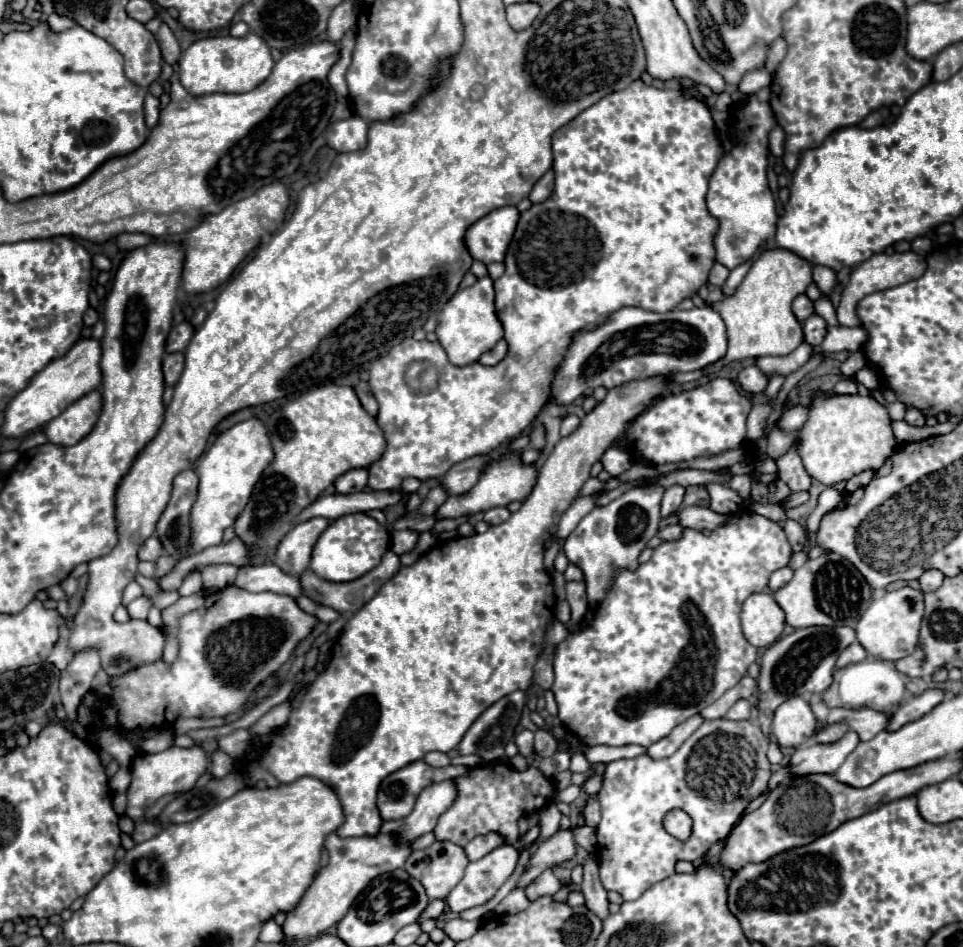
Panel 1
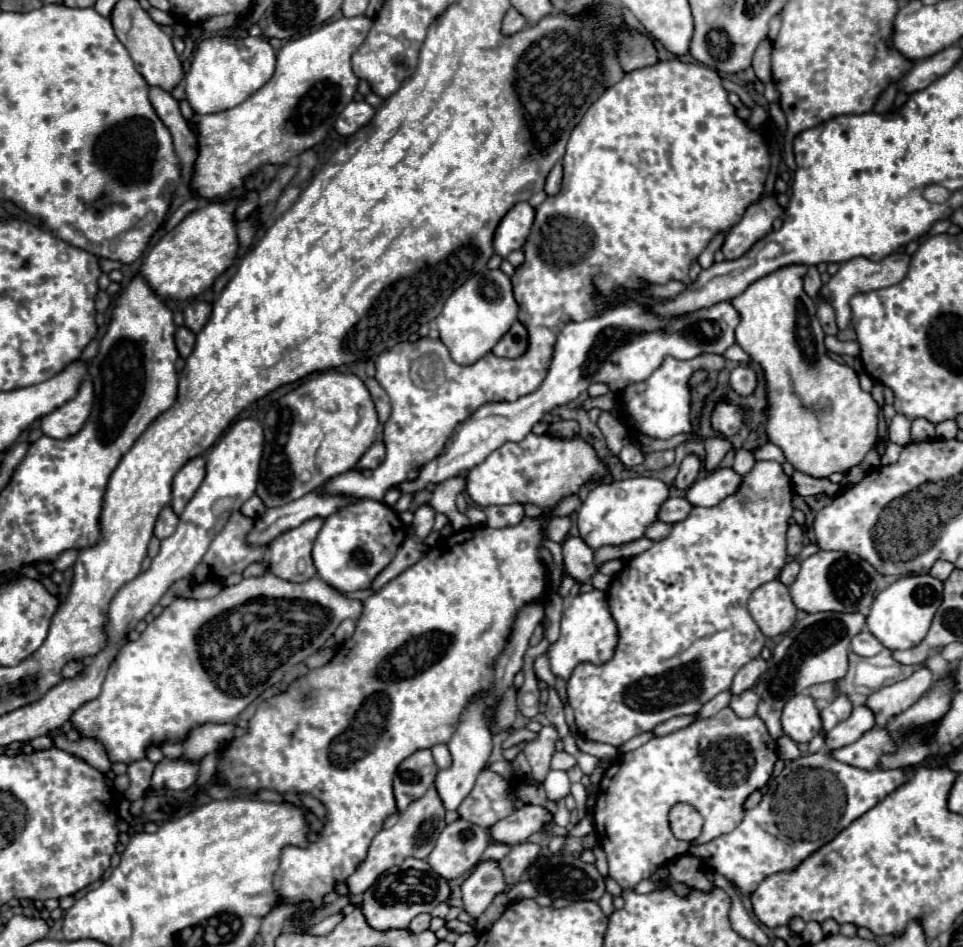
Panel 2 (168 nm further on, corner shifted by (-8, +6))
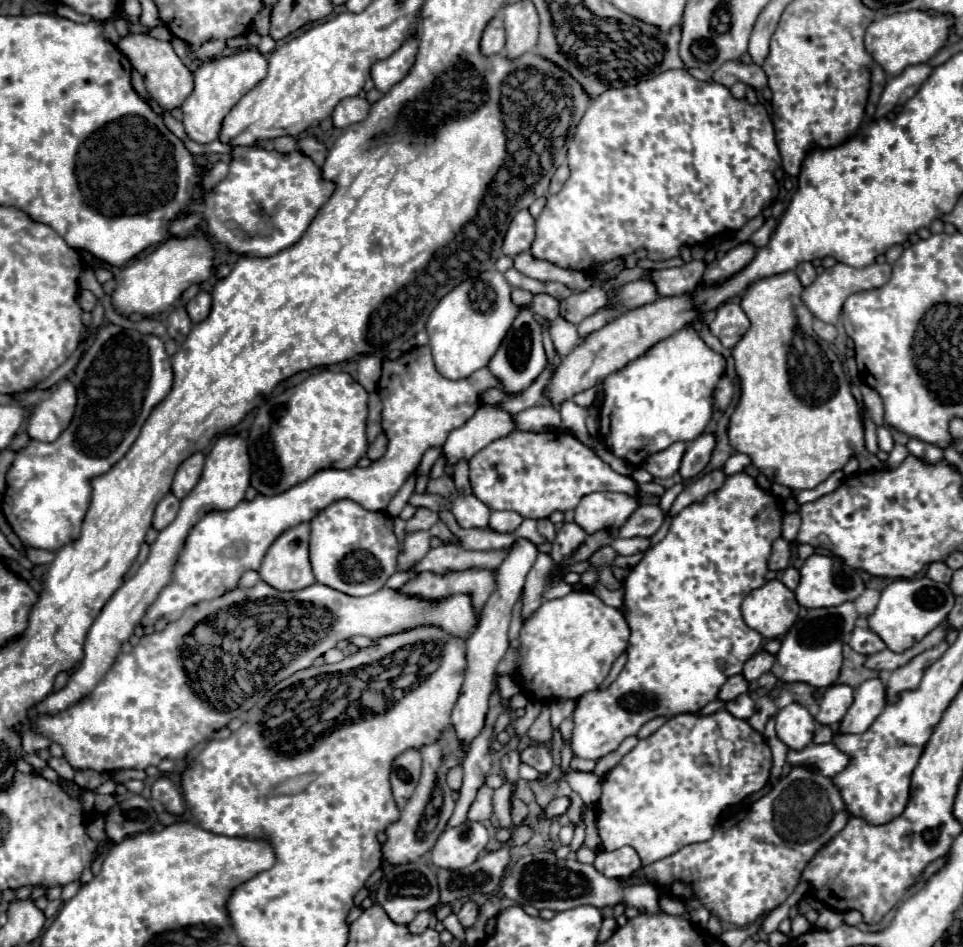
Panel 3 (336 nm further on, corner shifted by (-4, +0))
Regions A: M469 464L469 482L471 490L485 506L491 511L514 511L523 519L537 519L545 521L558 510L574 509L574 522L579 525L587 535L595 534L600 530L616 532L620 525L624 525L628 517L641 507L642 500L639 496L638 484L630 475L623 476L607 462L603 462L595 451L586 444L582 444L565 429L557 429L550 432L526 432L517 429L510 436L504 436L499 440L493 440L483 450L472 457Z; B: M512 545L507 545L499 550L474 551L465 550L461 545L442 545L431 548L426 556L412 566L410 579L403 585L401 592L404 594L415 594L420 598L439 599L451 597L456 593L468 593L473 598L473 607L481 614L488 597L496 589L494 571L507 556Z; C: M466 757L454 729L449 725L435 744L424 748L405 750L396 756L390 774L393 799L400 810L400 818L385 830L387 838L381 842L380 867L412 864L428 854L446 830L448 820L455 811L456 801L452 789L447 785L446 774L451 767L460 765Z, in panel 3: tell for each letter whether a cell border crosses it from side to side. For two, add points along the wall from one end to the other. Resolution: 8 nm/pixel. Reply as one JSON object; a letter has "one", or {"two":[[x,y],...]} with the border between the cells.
{"A":{"two":[[638,496],[608,490],[592,491],[585,495],[573,508]]},"B":{"two":[[493,571],[490,567],[483,567],[447,570],[441,573],[424,570],[413,574]]},"C":{"two":[[420,749],[421,770],[418,783],[401,810]]}}

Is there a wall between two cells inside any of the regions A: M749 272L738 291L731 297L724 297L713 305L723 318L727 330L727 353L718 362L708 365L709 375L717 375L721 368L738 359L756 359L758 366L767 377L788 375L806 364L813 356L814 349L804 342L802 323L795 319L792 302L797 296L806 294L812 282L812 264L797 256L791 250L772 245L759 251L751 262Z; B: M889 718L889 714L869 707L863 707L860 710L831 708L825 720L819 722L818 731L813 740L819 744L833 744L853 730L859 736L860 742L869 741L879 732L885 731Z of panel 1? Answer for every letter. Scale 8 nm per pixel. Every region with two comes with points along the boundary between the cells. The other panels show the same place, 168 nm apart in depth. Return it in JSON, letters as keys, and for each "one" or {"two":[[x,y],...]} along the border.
{"A":{"two":[[803,342],[784,355],[759,356],[756,359]]},"B":{"two":[[850,729],[844,723],[839,722],[826,725],[818,731]]}}

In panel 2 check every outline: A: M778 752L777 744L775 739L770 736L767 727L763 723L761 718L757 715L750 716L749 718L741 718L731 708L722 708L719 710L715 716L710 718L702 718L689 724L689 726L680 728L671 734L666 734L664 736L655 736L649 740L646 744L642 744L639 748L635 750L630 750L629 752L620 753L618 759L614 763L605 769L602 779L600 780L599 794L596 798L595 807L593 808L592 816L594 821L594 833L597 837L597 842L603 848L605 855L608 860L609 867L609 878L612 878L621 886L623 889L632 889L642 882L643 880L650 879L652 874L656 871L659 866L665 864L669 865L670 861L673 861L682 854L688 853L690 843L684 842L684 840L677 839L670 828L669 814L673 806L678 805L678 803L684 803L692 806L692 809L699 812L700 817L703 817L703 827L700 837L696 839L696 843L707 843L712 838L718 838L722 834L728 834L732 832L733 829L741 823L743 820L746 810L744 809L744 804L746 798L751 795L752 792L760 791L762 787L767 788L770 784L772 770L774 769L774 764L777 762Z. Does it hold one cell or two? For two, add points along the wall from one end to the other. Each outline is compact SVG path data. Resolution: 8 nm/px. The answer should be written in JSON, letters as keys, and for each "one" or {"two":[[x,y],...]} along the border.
{"A":"one"}

